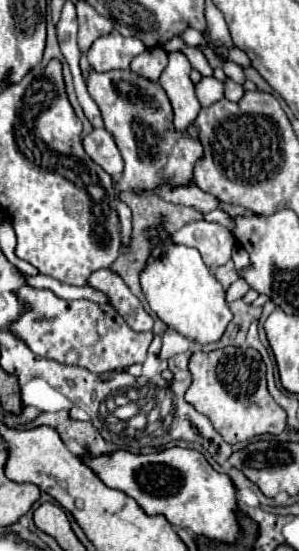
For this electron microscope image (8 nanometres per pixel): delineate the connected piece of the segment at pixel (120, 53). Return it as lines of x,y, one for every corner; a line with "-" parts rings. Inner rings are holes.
110,32
98,38
86,52
90,66
96,72
108,70
128,70
134,56
142,54
146,46
138,38
126,38
120,32

